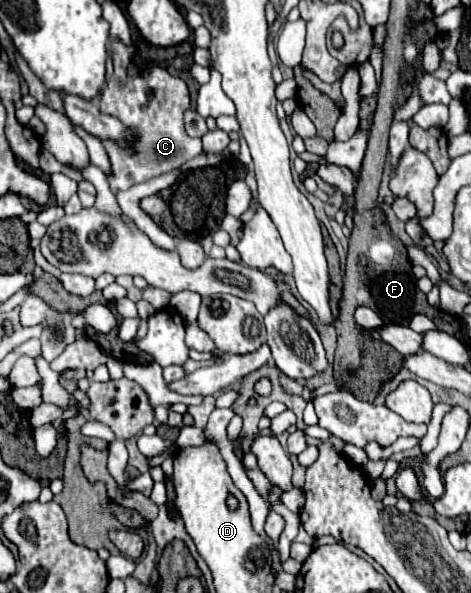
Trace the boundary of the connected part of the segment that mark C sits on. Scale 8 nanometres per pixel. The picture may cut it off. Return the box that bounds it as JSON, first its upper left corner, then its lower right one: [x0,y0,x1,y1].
[100,41,202,193]

